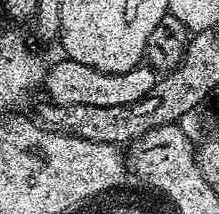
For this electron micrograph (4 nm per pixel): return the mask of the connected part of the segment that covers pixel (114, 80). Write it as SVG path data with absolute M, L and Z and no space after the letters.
M65 57L59 63L50 63L44 80L44 92L55 107L64 105L128 105L132 101L140 101L158 83L159 76L154 67L139 65L128 69L126 73L104 73L100 69L92 69L88 65L80 65L80 61L72 61Z

